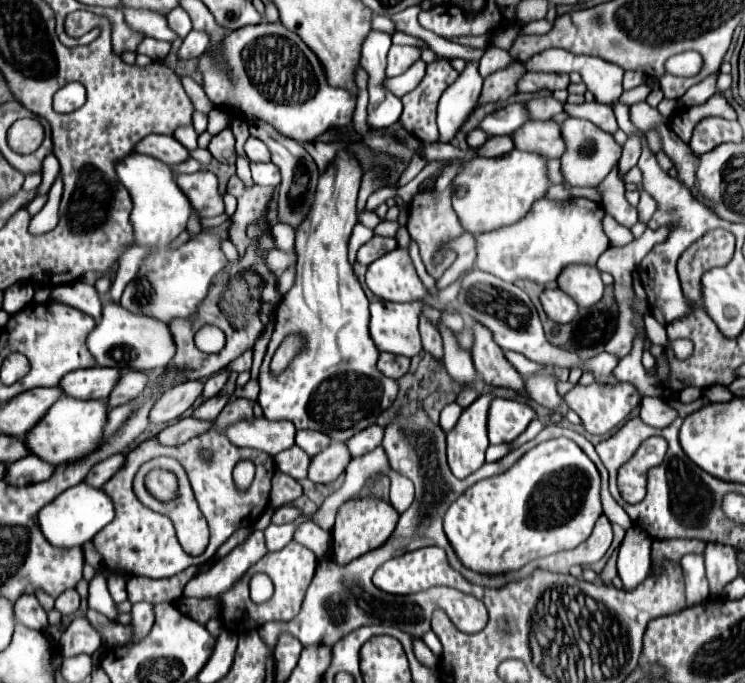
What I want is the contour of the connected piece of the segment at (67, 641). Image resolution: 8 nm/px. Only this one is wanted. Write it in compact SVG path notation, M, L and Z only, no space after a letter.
M75 618L67 630L61 634L61 656L75 656L75 654L93 654L103 644L101 634L91 626L87 618Z

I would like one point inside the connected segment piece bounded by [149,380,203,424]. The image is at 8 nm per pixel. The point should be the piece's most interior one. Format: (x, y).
(176, 400)

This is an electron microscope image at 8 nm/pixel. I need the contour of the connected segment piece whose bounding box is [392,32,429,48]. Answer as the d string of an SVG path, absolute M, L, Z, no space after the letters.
M395 32L392 37L392 44L397 45L409 45L409 46L421 46L421 48L429 48L427 42L423 42L421 38L415 38L415 36L409 36L409 34L403 34L403 32Z

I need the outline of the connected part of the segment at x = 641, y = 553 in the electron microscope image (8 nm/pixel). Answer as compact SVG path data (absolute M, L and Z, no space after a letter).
M631 526L621 542L619 556L617 556L617 570L619 578L625 584L625 590L639 586L651 570L651 538Z

